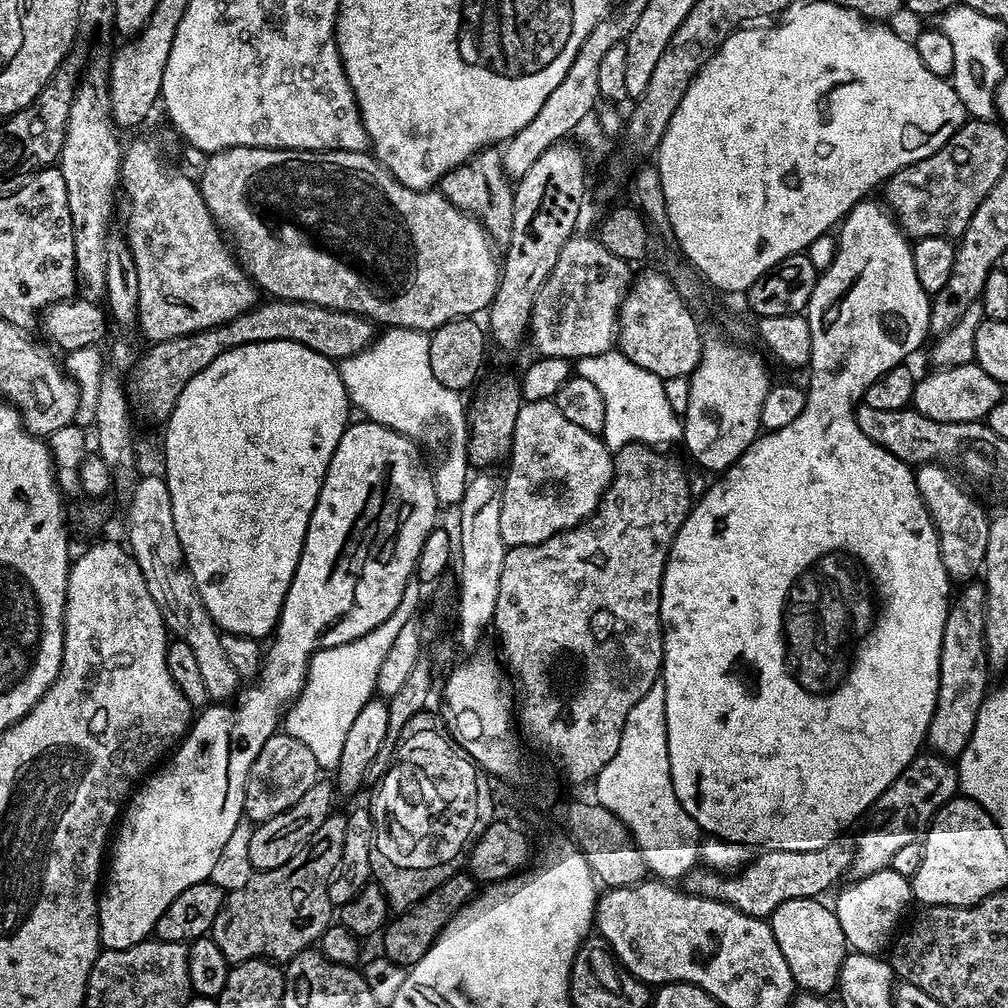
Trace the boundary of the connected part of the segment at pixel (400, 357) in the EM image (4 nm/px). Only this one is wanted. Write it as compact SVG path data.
M388 328L381 332L384 333L381 336L379 333L367 348L339 361L340 377L348 391L348 399L368 415L365 417L371 423L392 428L409 438L416 438L435 420L444 420L449 440L448 457L440 473L437 471L434 476L436 499L441 505L459 505L470 479L465 397L434 378L434 370L430 370L429 333L415 332L412 328Z

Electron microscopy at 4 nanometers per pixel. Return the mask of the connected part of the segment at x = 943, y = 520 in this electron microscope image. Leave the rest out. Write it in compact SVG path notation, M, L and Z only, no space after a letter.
M921 464L915 469L916 485L936 525L942 562L948 571L949 580L968 582L975 577L972 576L975 572L977 575L984 567L990 516L984 513L983 506L948 471L942 464Z

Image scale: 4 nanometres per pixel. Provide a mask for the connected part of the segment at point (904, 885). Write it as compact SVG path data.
M889 866L869 876L861 876L852 883L856 884L839 889L840 897L834 903L838 922L845 932L847 947L858 952L883 953L883 948L885 951L889 947L897 931L896 923L899 922L900 915L907 910L908 903L913 903L909 877L898 874Z

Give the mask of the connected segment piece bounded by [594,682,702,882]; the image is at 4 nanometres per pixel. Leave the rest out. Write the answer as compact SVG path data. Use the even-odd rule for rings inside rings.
M663 683L650 686L650 690L646 690L646 698L641 698L634 710L626 714L626 726L622 730L622 742L618 742L618 754L614 754L610 762L606 762L606 766L596 776L594 787L594 800L610 810L611 814L617 815L625 824L632 843L639 848L647 871L653 877L664 882L676 882L697 867L701 859L702 830L694 822L694 818L686 814L674 794L666 738L666 698Z

